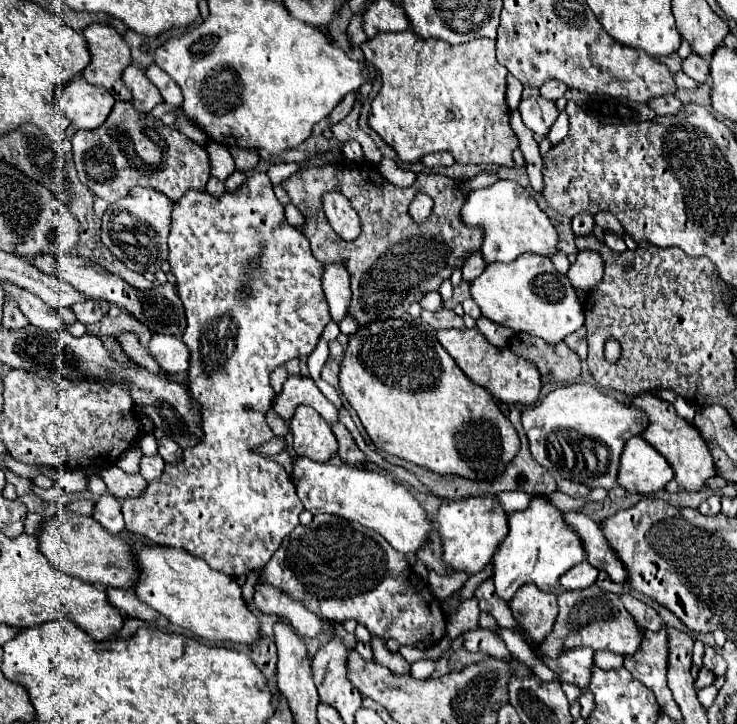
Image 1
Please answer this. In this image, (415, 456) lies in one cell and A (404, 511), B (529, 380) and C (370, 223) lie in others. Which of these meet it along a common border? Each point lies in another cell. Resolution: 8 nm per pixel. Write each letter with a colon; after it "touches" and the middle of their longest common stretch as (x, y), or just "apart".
A: apart
B: touches (463, 371)
C: touches (382, 321)

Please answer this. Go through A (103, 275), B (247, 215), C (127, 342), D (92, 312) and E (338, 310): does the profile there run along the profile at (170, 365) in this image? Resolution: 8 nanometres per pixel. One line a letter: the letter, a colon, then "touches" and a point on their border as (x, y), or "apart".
A: touches (167, 334)
B: touches (188, 354)
C: touches (154, 360)
D: apart
E: apart

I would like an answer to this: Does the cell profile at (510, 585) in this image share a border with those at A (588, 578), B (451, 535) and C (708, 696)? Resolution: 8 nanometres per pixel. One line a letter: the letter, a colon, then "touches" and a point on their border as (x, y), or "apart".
A: touches (567, 571)
B: touches (500, 541)
C: apart

